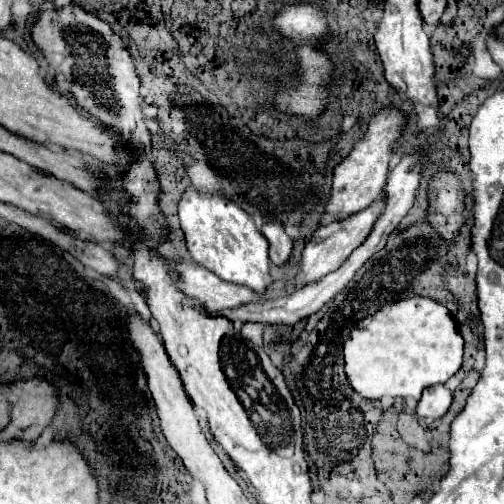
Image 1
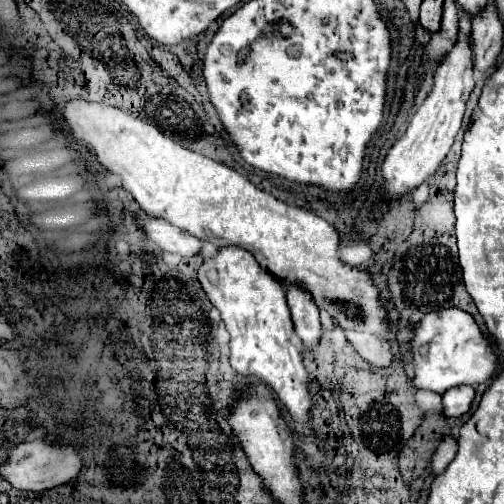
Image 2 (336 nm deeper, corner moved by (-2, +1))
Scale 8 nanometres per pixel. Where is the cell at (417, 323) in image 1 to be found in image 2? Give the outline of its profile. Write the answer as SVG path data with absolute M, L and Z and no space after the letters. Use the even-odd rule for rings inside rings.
M450 307L440 311L436 317L438 317L436 323L428 331L422 331L420 321L412 325L412 333L414 333L410 339L410 349L414 349L412 385L416 389L430 389L440 395L444 393L442 397L444 415L448 419L456 419L470 411L476 395L474 387L486 383L496 373L498 357L494 355L488 339L480 333L470 313ZM424 347L428 347L426 353L424 353ZM456 385L472 385L472 387L456 387Z

